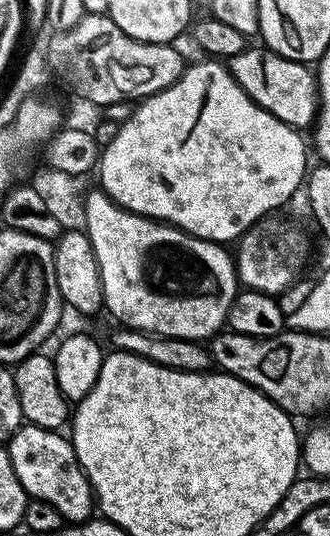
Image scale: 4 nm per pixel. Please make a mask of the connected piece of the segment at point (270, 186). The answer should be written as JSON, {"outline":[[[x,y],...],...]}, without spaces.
{"outline":[[[203,60],[207,62],[199,62],[196,66],[188,65],[186,69],[184,69],[182,76],[176,80],[169,88],[165,88],[161,91],[160,94],[152,94],[150,98],[142,99],[134,107],[134,113],[132,114],[131,118],[128,119],[127,122],[122,123],[116,129],[115,135],[112,137],[112,142],[107,146],[102,147],[100,156],[99,156],[99,164],[97,167],[97,175],[99,174],[99,182],[98,185],[101,187],[104,194],[108,194],[113,202],[115,202],[119,207],[123,210],[128,210],[129,212],[133,212],[134,214],[141,215],[142,218],[153,218],[156,222],[165,222],[169,226],[175,226],[179,230],[184,230],[187,234],[191,234],[194,238],[203,238],[206,242],[218,242],[220,244],[228,244],[227,242],[234,243],[236,240],[243,237],[244,234],[247,233],[248,230],[251,229],[252,226],[255,225],[256,222],[268,217],[272,212],[278,211],[275,210],[278,206],[283,206],[286,204],[287,201],[290,200],[291,197],[295,194],[295,189],[302,187],[305,182],[305,175],[308,173],[309,170],[309,161],[307,162],[307,150],[309,154],[309,146],[303,143],[303,138],[298,129],[294,126],[290,126],[289,124],[285,124],[281,120],[277,120],[277,116],[273,116],[268,112],[265,108],[261,108],[252,98],[247,95],[246,92],[241,88],[241,84],[237,84],[237,80],[235,77],[231,75],[230,69],[222,61],[219,60]]]}

